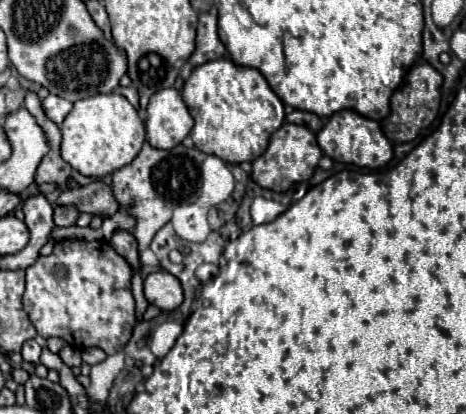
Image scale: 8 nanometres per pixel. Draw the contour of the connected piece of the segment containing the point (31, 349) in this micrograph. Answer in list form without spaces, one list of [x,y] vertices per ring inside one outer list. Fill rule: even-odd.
[[[35,339],[25,341],[25,345],[21,349],[21,357],[23,357],[23,361],[37,365],[39,363],[39,357],[41,357],[41,343],[35,341]]]

